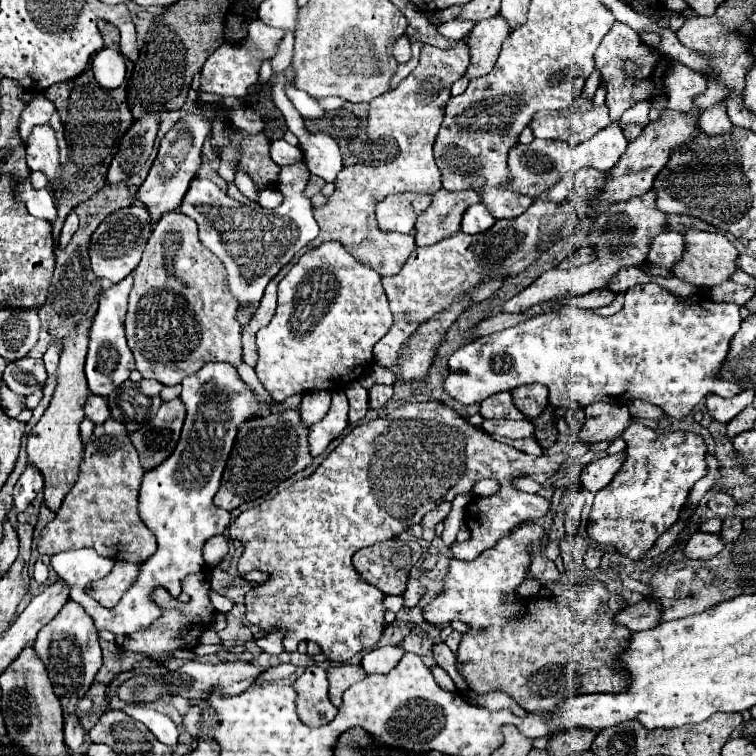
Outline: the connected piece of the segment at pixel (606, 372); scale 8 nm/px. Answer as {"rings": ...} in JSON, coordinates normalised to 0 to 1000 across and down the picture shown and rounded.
{"rings":[[[868,373],[841,376],[831,381],[828,402],[812,418],[796,421],[780,410],[746,405],[741,410],[704,418],[677,434],[653,439],[606,460],[593,476],[595,492],[587,503],[587,516],[603,532],[622,537],[635,534],[651,521],[680,516],[698,505],[714,505],[728,516],[728,534],[733,540],[754,540],[759,548],[757,558],[765,563],[772,561],[772,540],[794,529],[833,532],[844,526],[870,537],[884,553],[905,556],[915,548],[918,537],[937,521],[968,526],[981,519],[979,511],[960,505],[950,497],[960,476],[966,450],[979,434],[979,426],[979,405],[974,402],[942,399],[934,392],[915,392],[902,397]]]}

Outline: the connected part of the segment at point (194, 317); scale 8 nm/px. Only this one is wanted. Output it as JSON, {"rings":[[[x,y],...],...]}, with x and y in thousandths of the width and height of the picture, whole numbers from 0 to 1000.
{"rings":[[[235,278],[217,283],[193,323],[169,397],[167,447],[180,476],[180,489],[190,500],[233,511],[275,479],[304,479],[358,546],[397,537],[399,521],[390,521],[374,533],[361,533],[357,520],[339,500],[336,487],[320,479],[320,431],[312,423],[312,407],[315,399],[299,376],[299,354],[262,317],[259,294]]]}

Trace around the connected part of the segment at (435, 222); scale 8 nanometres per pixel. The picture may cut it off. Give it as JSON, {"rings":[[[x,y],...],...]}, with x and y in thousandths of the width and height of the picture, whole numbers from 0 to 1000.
{"rings":[[[582,249],[574,257],[571,270],[553,286],[550,325],[569,325],[577,323],[582,315],[601,312],[608,304],[611,283],[630,267],[635,267],[635,254],[593,254]]]}

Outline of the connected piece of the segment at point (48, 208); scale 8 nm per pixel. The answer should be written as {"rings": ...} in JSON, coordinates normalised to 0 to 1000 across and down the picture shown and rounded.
{"rings":[[[32,235],[29,241],[24,238],[19,246],[19,257],[26,267],[32,267],[32,272],[37,275],[37,280],[42,286],[53,286],[58,291],[71,291],[74,288],[74,272],[71,272],[71,262],[69,254],[63,249],[42,249],[40,235]]]}

